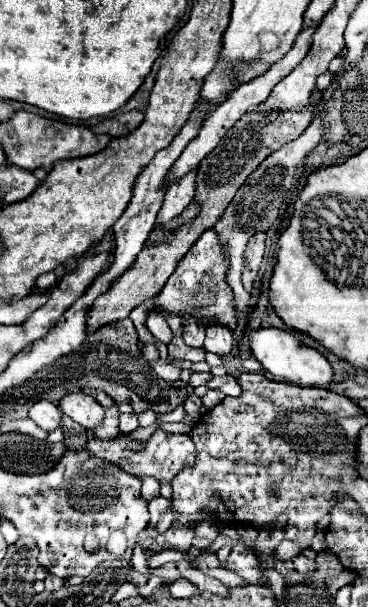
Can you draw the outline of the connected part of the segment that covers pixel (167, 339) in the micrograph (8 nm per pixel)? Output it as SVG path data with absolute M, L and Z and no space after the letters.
M150 312L150 314L146 316L146 328L154 334L154 338L156 338L158 342L162 342L162 344L166 344L166 346L172 342L172 330L168 328L166 320L164 320L160 314Z

